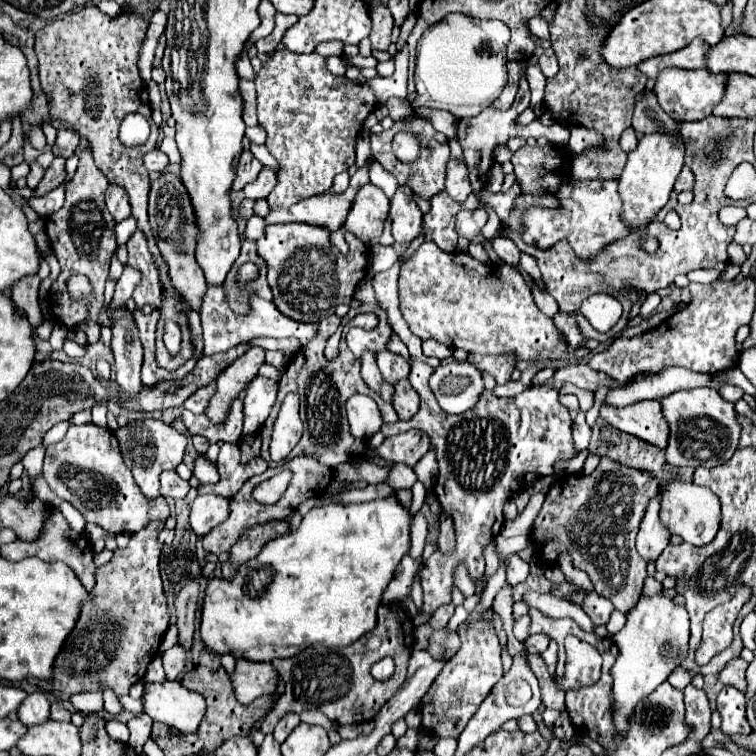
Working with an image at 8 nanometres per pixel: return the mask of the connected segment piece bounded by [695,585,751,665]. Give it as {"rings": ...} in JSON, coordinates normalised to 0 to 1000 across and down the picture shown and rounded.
{"rings":[[[978,774],[970,792],[946,803],[930,824],[930,851],[919,866],[925,880],[935,880],[940,869],[959,861],[970,845],[970,825],[983,800],[993,788],[993,780]]]}

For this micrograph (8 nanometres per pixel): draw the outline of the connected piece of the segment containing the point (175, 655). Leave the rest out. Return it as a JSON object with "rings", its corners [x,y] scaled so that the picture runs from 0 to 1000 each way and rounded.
{"rings":[[[231,853],[229,858],[221,858],[218,864],[216,864],[216,884],[218,888],[218,893],[221,893],[221,901],[229,901],[229,898],[234,898],[237,896],[237,890],[242,888],[242,882],[245,882],[245,861],[242,861],[242,856],[237,856],[237,853]]]}

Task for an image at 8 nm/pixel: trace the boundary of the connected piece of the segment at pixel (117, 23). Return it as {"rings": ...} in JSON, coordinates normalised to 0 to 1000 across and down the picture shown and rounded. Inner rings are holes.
{"rings":[[[115,7],[102,17],[89,17],[83,25],[62,30],[60,38],[54,38],[49,44],[46,70],[52,78],[54,115],[57,115],[60,126],[67,128],[67,136],[65,136],[67,155],[86,160],[94,171],[99,171],[104,179],[110,179],[120,192],[128,224],[142,234],[144,242],[163,247],[171,258],[173,279],[176,279],[176,287],[181,290],[181,303],[189,306],[189,311],[194,313],[197,332],[200,332],[202,345],[210,356],[213,382],[221,390],[216,396],[213,419],[208,427],[208,440],[210,440],[210,435],[216,435],[221,422],[231,422],[242,438],[239,467],[234,472],[224,472],[218,456],[208,454],[208,483],[221,491],[231,491],[247,475],[255,472],[253,470],[255,454],[253,454],[250,425],[247,425],[247,411],[253,411],[253,406],[245,401],[242,390],[229,380],[224,361],[221,361],[221,351],[208,329],[208,321],[205,321],[205,313],[200,308],[197,290],[194,290],[197,242],[222,226],[221,220],[216,228],[194,229],[194,224],[189,221],[189,205],[194,200],[205,197],[208,173],[210,173],[210,168],[200,160],[194,112],[187,107],[184,91],[181,91],[184,65],[187,65],[187,57],[194,44],[197,25],[200,25],[200,20],[168,20],[168,17],[147,25],[139,17],[134,17],[126,7]],[[171,149],[187,149],[197,160],[200,179],[197,179],[194,189],[181,192],[181,194],[165,194],[157,187],[157,165],[160,165],[163,155]]]}

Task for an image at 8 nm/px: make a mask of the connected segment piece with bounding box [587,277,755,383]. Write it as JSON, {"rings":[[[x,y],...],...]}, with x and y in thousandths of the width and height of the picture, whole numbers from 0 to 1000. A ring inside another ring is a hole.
{"rings":[[[985,366],[980,372],[943,372],[938,377],[911,374],[914,398],[901,411],[880,422],[872,433],[840,443],[816,446],[803,462],[784,467],[776,483],[787,491],[803,493],[819,507],[832,507],[843,496],[874,493],[880,485],[906,485],[919,493],[946,496],[975,483],[978,467],[972,462],[972,440],[980,430],[991,430],[999,409],[999,372]]]}

